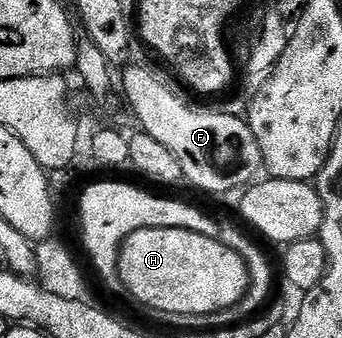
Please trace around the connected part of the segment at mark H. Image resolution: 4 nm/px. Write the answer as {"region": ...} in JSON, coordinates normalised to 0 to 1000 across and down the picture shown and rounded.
{"region":[[[424,675],[421,680],[398,680],[398,692],[377,698],[357,722],[357,737],[345,754],[345,825],[360,855],[368,849],[409,896],[430,899],[439,911],[453,911],[462,929],[620,932],[626,923],[655,920],[661,908],[702,893],[731,843],[731,805],[719,796],[711,749],[684,734],[670,734],[661,722],[667,719],[632,701],[596,704],[596,692],[573,692],[561,680],[526,680],[523,675]]]}

